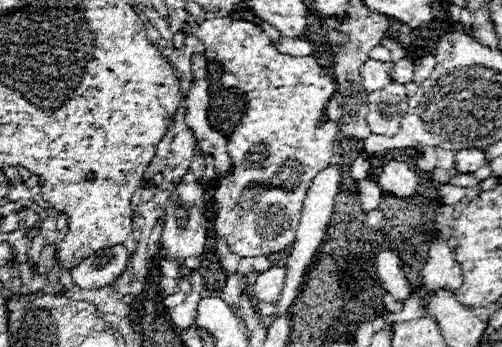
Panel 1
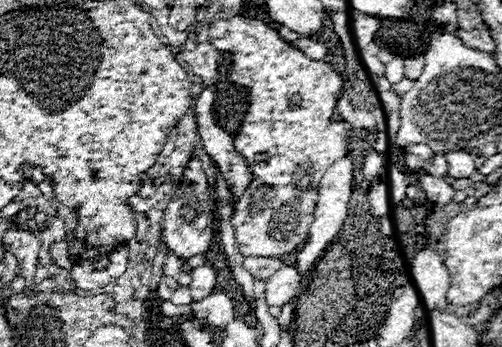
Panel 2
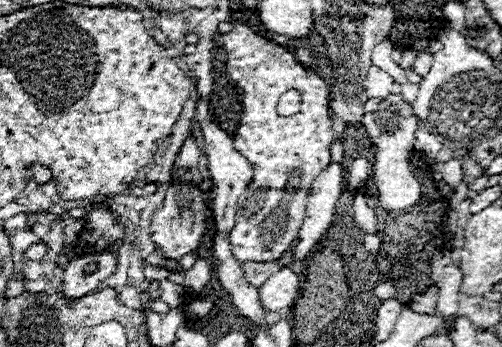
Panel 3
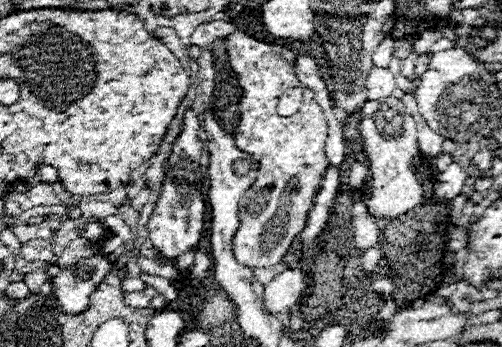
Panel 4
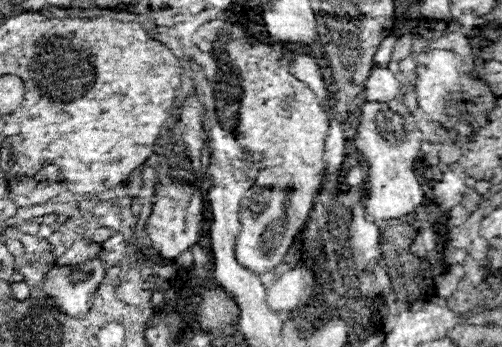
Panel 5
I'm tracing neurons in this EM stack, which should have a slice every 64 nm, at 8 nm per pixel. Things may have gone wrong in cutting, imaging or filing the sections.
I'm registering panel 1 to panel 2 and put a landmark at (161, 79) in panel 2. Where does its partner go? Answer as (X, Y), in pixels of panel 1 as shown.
(156, 80)

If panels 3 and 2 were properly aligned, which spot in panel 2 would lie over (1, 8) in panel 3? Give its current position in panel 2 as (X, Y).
(6, 7)

